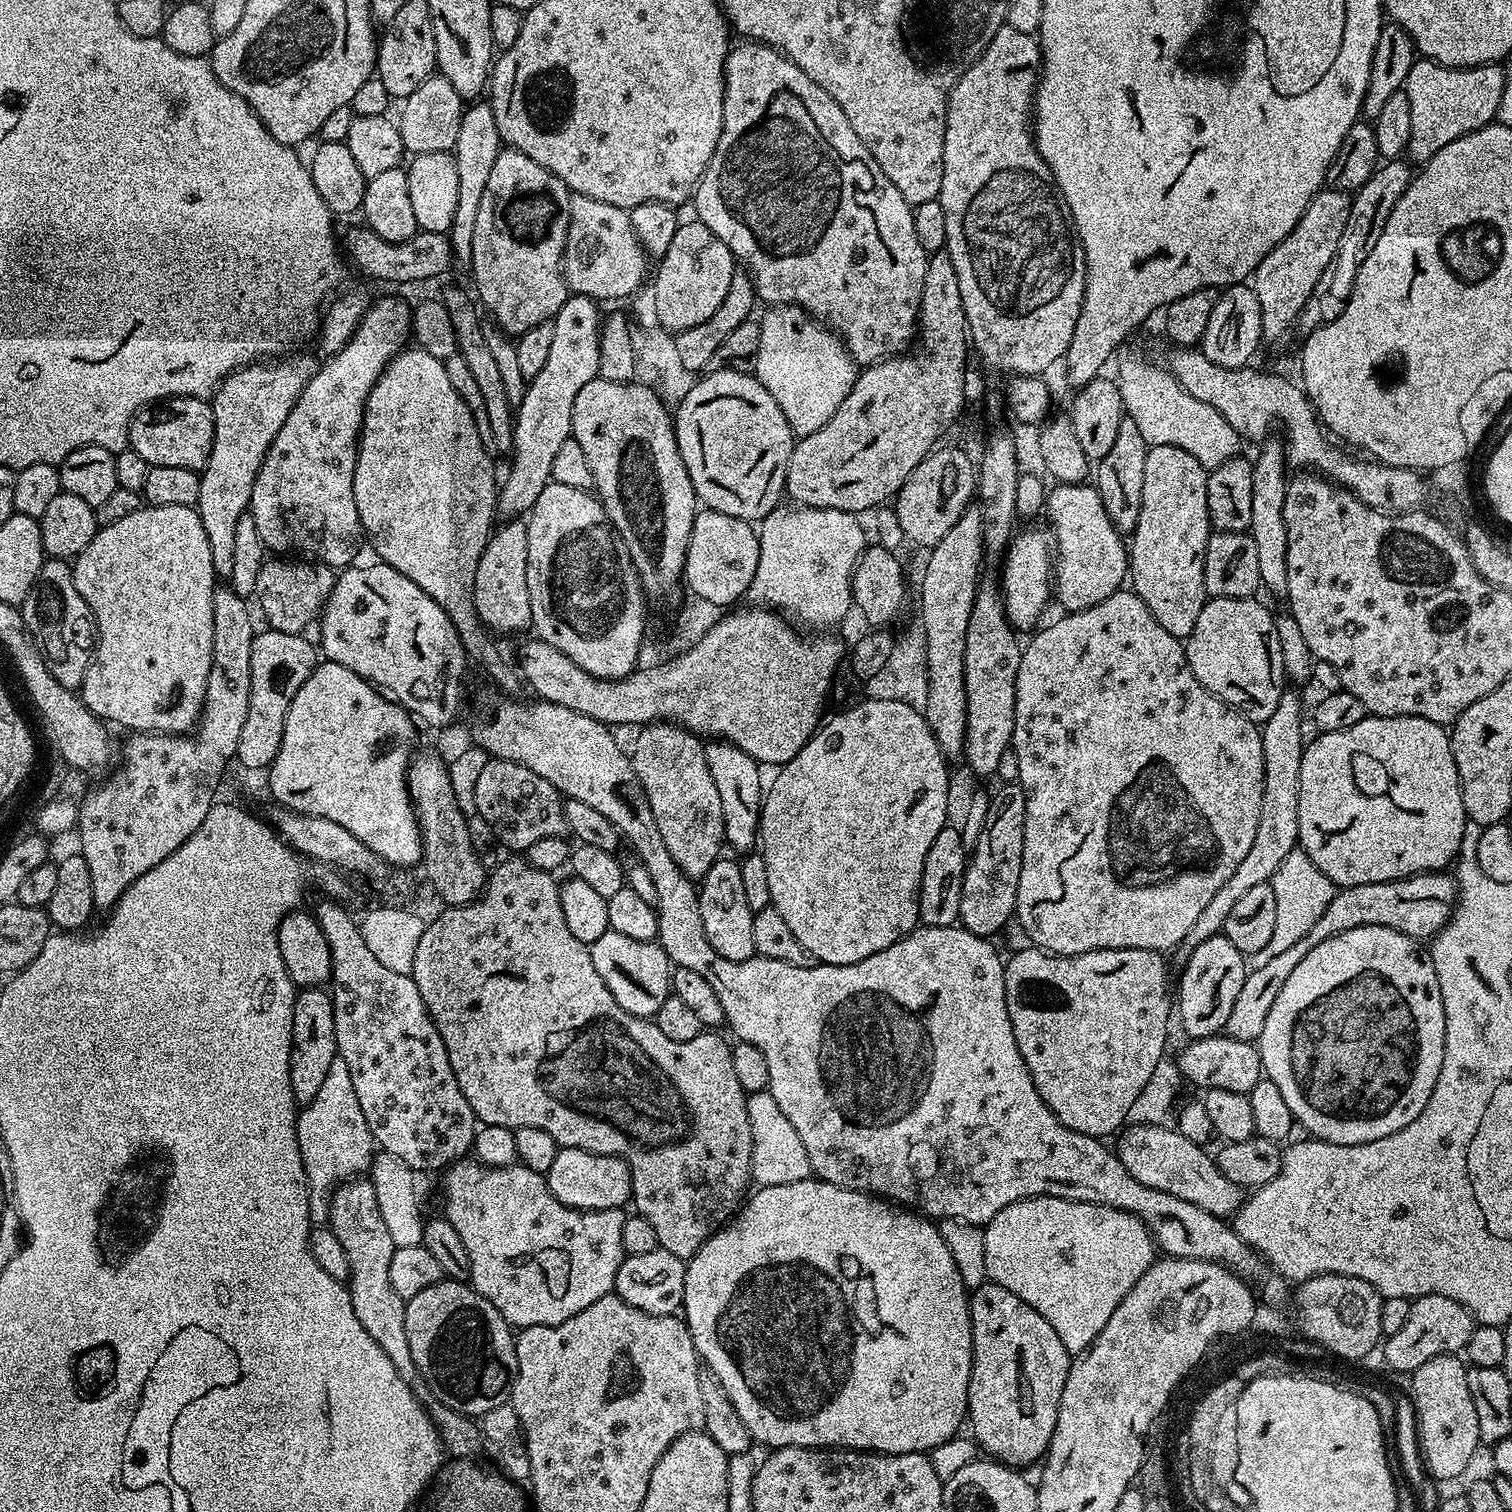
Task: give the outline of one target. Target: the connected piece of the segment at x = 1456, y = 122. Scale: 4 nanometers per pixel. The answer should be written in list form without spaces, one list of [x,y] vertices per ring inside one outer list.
[[[1413,59],[1408,76],[1404,79],[1403,95],[1410,102],[1410,142],[1406,153],[1409,161],[1417,160],[1417,165],[1427,164],[1442,146],[1450,146],[1454,138],[1462,138],[1482,126],[1497,119],[1496,111],[1502,100],[1504,70],[1500,64],[1483,64],[1477,68],[1447,68],[1435,64],[1433,60]]]

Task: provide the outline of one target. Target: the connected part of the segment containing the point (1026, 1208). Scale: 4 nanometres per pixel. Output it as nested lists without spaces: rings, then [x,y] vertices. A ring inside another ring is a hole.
[[[1031,1196],[1006,1206],[1006,1210],[998,1210],[998,1214],[994,1214],[994,1218],[984,1228],[984,1241],[986,1242],[988,1280],[998,1286],[1006,1286],[1006,1290],[1018,1294],[1018,1298],[1022,1298],[1022,1302],[1026,1302],[1031,1308],[1038,1310],[1038,1314],[1042,1314],[1042,1318],[1046,1318],[1046,1322],[1050,1322],[1050,1326],[1054,1326],[1058,1338],[1062,1338],[1062,1346],[1066,1346],[1066,1350],[1070,1354],[1085,1352],[1092,1345],[1094,1338],[1098,1338],[1102,1326],[1106,1326],[1106,1322],[1110,1322],[1110,1314],[1114,1314],[1114,1310],[1122,1302],[1122,1298],[1126,1298],[1126,1294],[1130,1294],[1130,1290],[1136,1285],[1138,1278],[1142,1278],[1142,1274],[1146,1274],[1146,1270],[1158,1256],[1158,1247],[1151,1232],[1144,1225],[1143,1220],[1139,1220],[1134,1214],[1110,1206],[1074,1202],[1057,1196]]]

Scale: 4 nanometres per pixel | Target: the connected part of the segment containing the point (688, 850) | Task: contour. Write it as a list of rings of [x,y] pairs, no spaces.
[[[667,722],[646,724],[637,732],[640,733],[636,736],[636,745],[630,748],[630,759],[634,770],[638,774],[638,782],[650,802],[650,810],[654,810],[654,822],[658,822],[658,831],[661,832],[662,839],[666,842],[666,850],[670,850],[670,854],[674,857],[674,862],[678,862],[682,874],[686,874],[688,879],[693,882],[700,882],[703,880],[706,872],[714,866],[714,862],[721,859],[722,852],[720,852],[720,847],[723,849],[726,844],[724,839],[724,819],[722,818],[722,798],[718,798],[718,786],[714,786],[714,778],[710,774],[710,766],[706,766],[705,741],[701,737],[695,736],[692,732],[681,728],[680,725]]]

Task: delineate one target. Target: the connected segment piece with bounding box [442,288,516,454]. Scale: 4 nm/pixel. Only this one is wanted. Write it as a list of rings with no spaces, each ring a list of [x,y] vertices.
[[[448,288],[442,293],[444,305],[446,310],[450,310],[450,319],[454,322],[454,330],[458,334],[458,354],[466,358],[466,366],[470,366],[471,372],[474,373],[474,382],[478,382],[482,402],[486,402],[486,415],[490,421],[490,431],[494,434],[496,452],[508,454],[512,451],[512,435],[516,429],[514,406],[510,398],[506,398],[506,386],[500,377],[498,365],[495,364],[494,357],[490,355],[490,346],[486,346],[482,319],[480,320],[479,314],[476,313],[477,305],[473,297],[469,296],[460,288]]]

